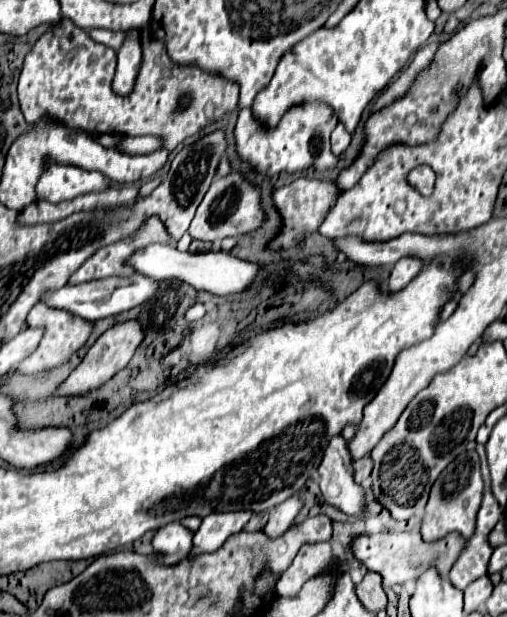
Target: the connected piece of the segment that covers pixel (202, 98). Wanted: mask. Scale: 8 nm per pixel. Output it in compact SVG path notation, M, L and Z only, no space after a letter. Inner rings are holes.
M60 19L40 35L22 65L18 97L26 121L32 125L42 113L50 113L50 117L64 121L68 127L90 135L156 135L164 143L160 149L172 153L176 145L236 109L238 85L206 75L196 67L170 63L166 49L148 33L144 33L142 49L144 59L136 87L128 97L118 97L112 93L116 51L96 43L70 19ZM182 97L192 97L184 111L178 109Z

